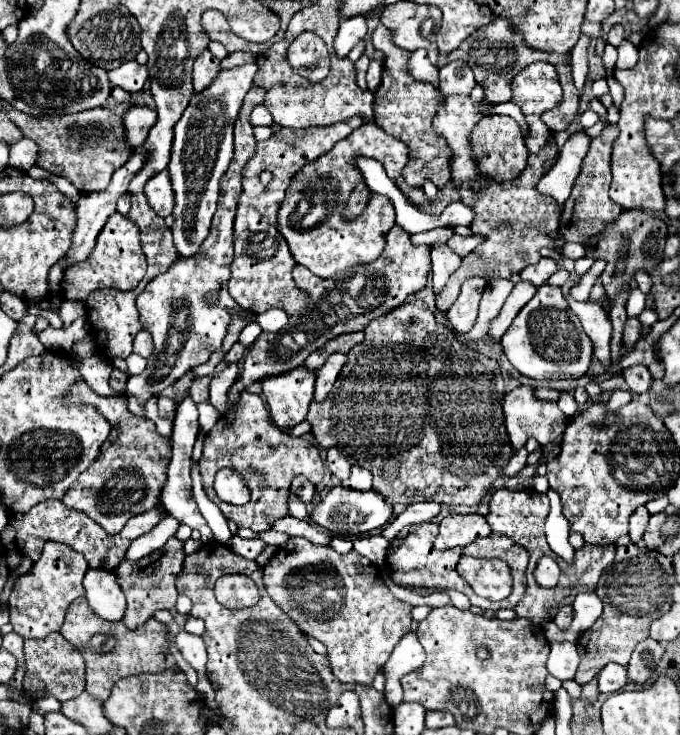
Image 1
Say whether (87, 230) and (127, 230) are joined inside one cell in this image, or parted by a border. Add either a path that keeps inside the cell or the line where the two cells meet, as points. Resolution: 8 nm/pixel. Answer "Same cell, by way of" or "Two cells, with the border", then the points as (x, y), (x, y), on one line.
Two cells, with the border (68, 265), (80, 263), (87, 259), (107, 219), (117, 212)

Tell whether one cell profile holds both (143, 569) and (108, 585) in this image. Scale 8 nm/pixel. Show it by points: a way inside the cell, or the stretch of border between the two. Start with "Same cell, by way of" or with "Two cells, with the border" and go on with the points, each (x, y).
Two cells, with the border (114, 570), (115, 575), (117, 575), (117, 579), (119, 580), (121, 587), (123, 588), (124, 596), (126, 597), (126, 611), (123, 620)

